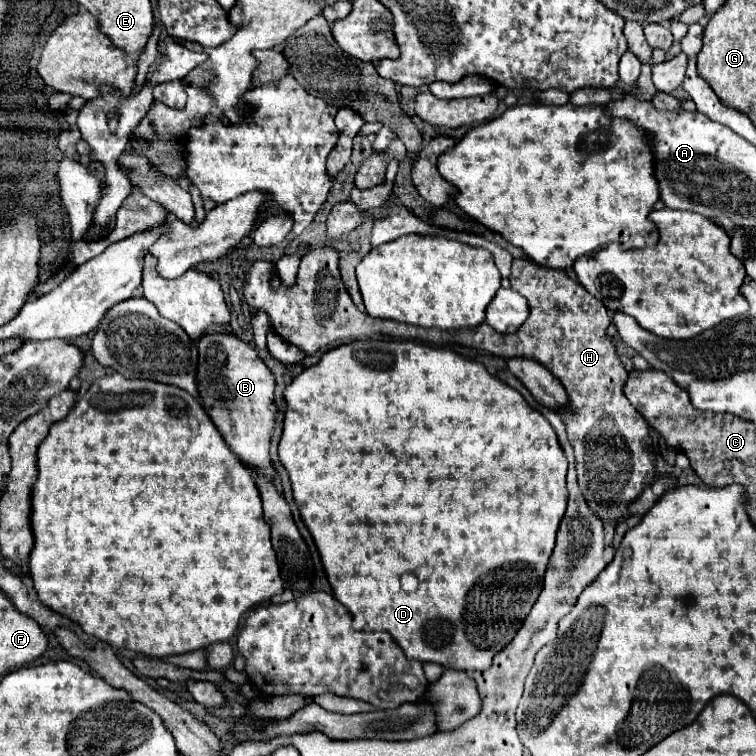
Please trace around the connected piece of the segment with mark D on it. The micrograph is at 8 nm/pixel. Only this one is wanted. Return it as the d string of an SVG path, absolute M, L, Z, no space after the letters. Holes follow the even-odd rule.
M358 340L332 348L318 364L304 368L304 372L292 380L284 390L284 398L286 414L278 456L290 474L294 500L318 546L334 596L354 618L352 626L356 630L390 632L408 660L436 662L444 668L468 672L490 668L494 654L516 636L542 592L548 560L556 544L556 532L566 512L568 462L550 422L532 408L520 392L492 376L482 362L462 358L448 348L428 348L410 340ZM404 572L414 572L420 580L418 590L412 594L402 592L400 588L400 576Z

